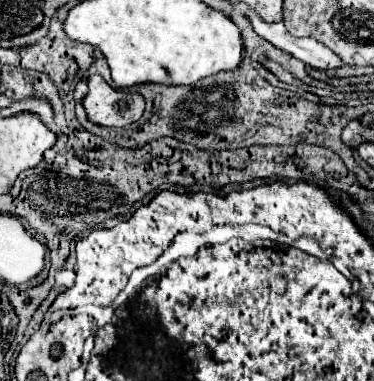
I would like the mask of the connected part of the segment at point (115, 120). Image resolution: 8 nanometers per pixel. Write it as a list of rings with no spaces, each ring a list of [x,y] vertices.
[[[100,75],[88,77],[88,95],[82,101],[88,121],[100,127],[126,127],[144,113],[142,95],[112,89]]]

